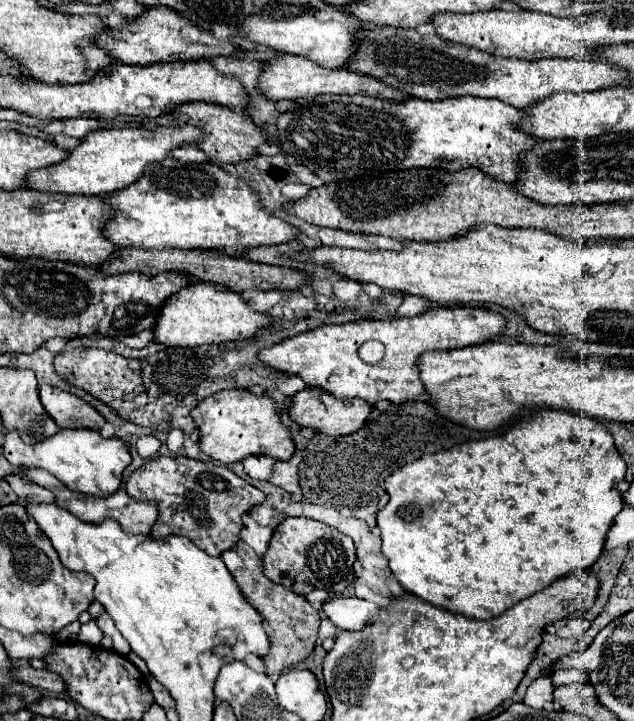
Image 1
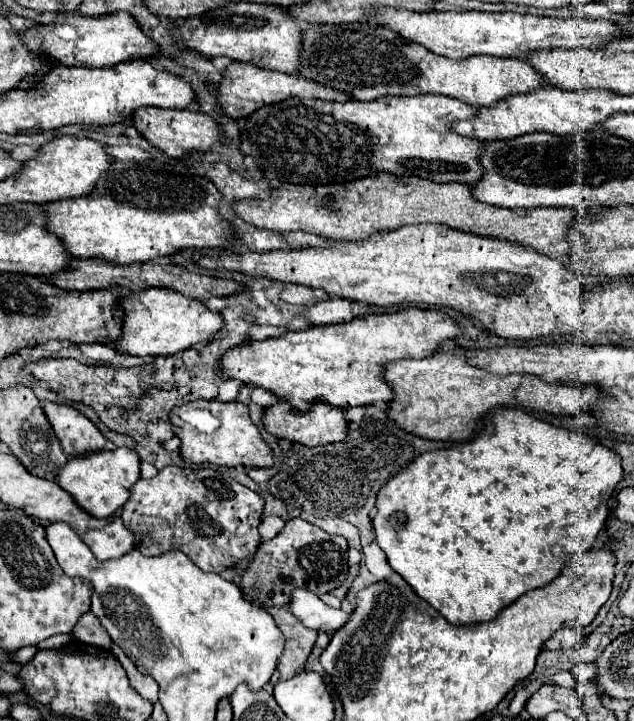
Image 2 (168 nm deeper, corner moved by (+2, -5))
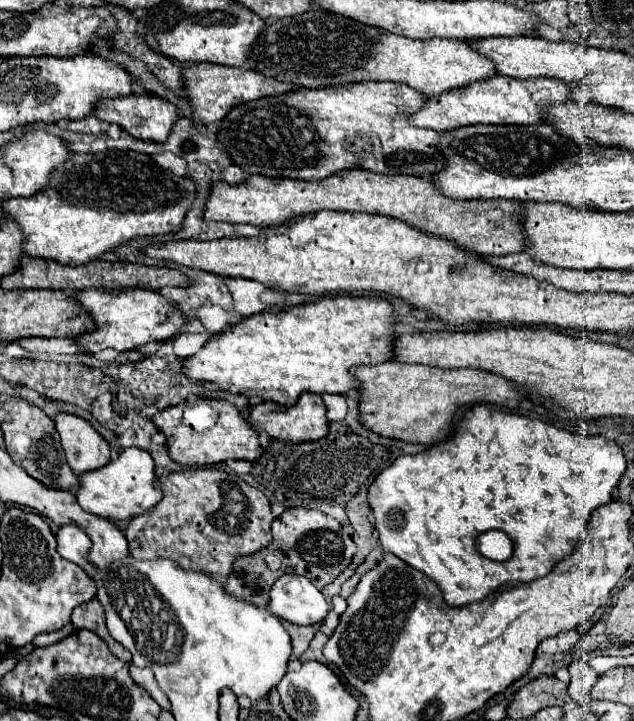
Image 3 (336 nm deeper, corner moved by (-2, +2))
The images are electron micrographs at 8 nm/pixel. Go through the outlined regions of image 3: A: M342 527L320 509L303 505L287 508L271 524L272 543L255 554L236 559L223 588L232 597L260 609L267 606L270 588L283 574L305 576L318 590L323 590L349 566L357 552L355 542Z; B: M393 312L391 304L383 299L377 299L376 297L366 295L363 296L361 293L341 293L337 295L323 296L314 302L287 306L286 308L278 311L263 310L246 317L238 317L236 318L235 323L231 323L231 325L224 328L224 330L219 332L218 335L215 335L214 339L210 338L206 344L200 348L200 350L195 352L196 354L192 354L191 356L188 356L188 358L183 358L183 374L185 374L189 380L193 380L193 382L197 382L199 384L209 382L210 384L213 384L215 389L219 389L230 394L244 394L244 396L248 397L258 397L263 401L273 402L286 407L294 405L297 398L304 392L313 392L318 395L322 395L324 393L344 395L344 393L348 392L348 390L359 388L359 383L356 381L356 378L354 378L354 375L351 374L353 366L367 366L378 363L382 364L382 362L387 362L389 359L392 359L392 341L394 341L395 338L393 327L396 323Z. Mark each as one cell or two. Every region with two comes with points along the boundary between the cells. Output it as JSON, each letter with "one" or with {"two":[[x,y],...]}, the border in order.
{"A":"one","B":"one"}

